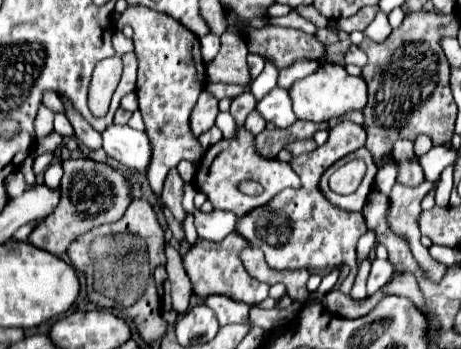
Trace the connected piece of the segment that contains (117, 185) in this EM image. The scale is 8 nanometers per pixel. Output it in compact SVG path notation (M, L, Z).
M68 158L62 162L62 168L64 176L60 180L60 202L28 238L30 244L48 250L54 256L64 256L66 248L78 234L106 222L118 222L132 200L132 182L110 164L94 162L90 158Z

